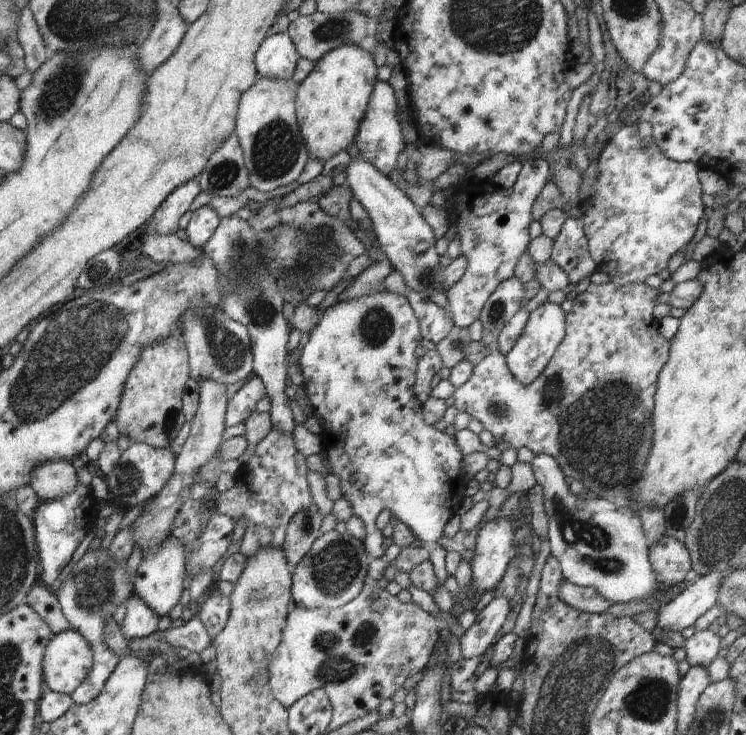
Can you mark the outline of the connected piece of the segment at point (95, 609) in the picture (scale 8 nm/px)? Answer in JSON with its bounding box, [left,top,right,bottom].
[56,548,134,705]

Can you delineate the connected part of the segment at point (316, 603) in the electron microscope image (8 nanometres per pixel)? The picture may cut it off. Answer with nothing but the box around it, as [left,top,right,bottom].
[291,531,370,610]

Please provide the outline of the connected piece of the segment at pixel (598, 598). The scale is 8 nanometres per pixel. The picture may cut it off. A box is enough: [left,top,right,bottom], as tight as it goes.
[559,578,612,613]

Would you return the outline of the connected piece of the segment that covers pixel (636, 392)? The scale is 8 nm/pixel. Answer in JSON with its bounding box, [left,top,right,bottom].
[452,282,671,504]

